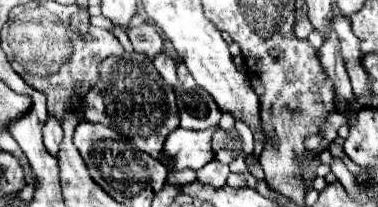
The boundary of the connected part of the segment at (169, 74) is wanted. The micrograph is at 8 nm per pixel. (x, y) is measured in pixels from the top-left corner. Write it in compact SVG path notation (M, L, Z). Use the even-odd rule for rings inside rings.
M160 54L158 58L154 58L154 66L160 72L160 76L166 80L166 84L176 88L178 78L176 78L176 64L174 64L174 60L168 54Z

